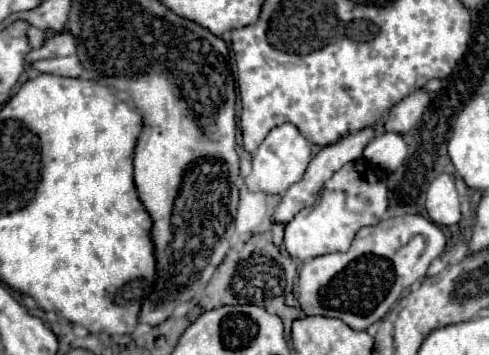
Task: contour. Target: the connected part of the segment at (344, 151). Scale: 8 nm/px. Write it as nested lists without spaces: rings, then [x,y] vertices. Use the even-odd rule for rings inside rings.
[[[361,129],[359,133],[351,133],[351,135],[343,137],[343,139],[337,141],[335,145],[323,147],[323,149],[311,159],[311,163],[309,163],[309,167],[307,167],[303,179],[297,181],[295,185],[291,185],[291,187],[283,193],[281,203],[277,205],[277,209],[275,209],[275,213],[273,213],[273,223],[283,223],[283,225],[287,225],[303,207],[313,205],[315,199],[317,199],[317,195],[319,195],[319,191],[323,189],[325,181],[331,179],[333,173],[337,173],[345,163],[357,161],[357,159],[361,157],[361,151],[365,149],[365,145],[367,145],[371,139],[373,139],[373,129]]]

